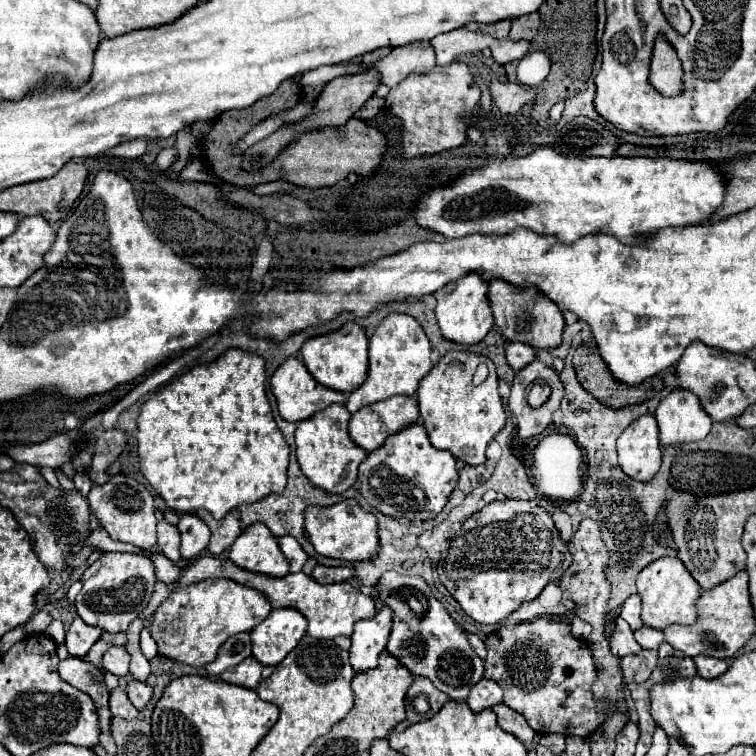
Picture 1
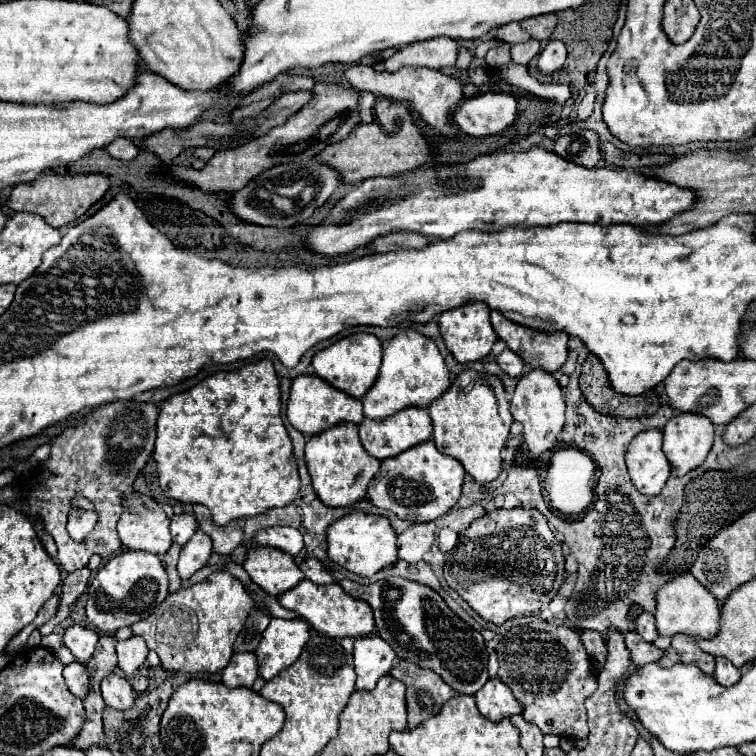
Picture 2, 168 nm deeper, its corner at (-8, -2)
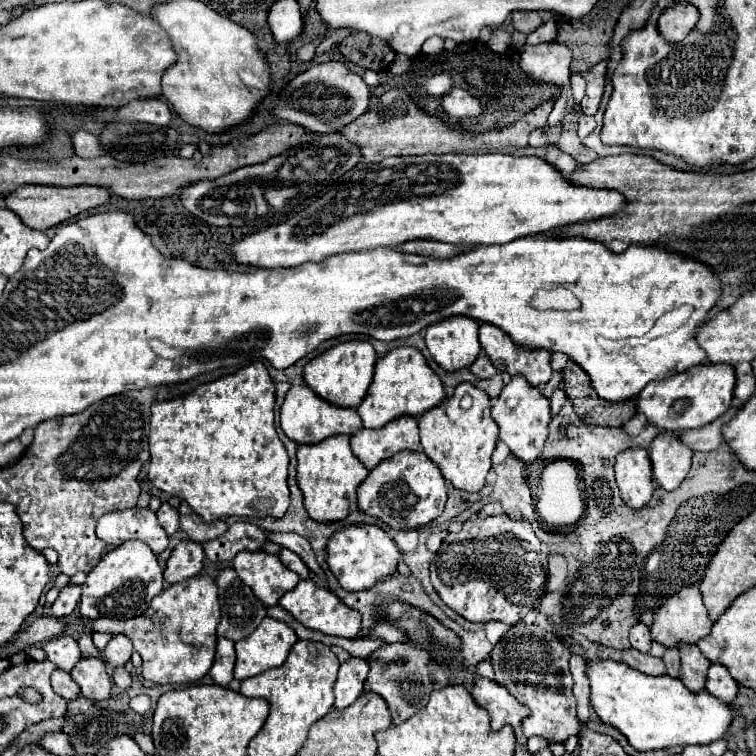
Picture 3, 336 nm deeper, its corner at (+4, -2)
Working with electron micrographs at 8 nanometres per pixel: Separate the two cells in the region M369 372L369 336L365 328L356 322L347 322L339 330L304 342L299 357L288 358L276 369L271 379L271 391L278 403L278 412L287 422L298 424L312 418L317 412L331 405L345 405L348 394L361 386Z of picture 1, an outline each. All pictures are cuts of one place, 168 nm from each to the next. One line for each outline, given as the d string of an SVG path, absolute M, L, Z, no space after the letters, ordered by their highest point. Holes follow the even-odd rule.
M350 321L339 330L306 340L299 350L299 358L316 382L326 388L350 394L358 389L368 376L369 336L363 326Z
M299 357L288 358L276 369L271 379L271 391L278 403L278 412L287 422L298 424L303 420L312 418L317 412L331 405L345 405L348 394L338 392L322 386L310 375L306 366Z

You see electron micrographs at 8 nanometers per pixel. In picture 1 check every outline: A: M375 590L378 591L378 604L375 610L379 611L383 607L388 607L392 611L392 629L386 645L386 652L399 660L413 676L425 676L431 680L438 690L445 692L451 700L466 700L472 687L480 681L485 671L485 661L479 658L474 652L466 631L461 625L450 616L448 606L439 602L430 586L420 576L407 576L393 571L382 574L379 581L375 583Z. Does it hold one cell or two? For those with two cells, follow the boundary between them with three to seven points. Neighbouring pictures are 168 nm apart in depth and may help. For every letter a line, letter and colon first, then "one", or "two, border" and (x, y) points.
A: one

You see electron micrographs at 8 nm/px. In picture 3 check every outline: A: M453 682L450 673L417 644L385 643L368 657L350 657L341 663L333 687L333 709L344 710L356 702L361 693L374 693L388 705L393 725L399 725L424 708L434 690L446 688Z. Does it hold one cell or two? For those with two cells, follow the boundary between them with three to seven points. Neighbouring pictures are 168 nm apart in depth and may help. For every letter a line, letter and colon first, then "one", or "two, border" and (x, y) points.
A: two, border (365, 658), (368, 669), (363, 679), (363, 684), (360, 687), (361, 692)

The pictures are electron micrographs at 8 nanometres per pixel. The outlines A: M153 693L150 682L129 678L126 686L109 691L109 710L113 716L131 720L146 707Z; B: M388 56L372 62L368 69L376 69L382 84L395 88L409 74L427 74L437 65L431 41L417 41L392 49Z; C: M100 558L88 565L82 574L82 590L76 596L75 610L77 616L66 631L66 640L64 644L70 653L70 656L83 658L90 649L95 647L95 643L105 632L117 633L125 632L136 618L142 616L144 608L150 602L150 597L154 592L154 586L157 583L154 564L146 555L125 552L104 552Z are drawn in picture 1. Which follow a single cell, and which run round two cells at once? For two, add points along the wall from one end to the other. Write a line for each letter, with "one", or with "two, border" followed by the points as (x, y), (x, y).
A: two, border (124, 687), (128, 700), (139, 710)
B: one
C: two, border (77, 616), (90, 625), (95, 625), (104, 630)

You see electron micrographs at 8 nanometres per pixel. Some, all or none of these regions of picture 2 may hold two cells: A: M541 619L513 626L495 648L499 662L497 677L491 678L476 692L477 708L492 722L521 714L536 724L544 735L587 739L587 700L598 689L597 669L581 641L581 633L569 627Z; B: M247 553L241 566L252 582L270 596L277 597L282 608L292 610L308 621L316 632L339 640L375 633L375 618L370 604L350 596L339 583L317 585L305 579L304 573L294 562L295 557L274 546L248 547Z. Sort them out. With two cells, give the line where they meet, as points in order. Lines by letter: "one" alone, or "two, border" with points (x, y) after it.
A: two, border (496, 677), (511, 691), (522, 709), (521, 714)
B: two, border (304, 579), (290, 587), (276, 596)

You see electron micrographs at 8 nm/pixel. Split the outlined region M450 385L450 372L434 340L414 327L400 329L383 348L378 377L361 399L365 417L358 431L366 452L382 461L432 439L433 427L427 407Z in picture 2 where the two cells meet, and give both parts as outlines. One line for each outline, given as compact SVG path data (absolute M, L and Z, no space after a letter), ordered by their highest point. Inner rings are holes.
M402 328L383 348L382 365L371 388L362 396L366 418L384 419L410 406L427 408L451 385L450 372L438 345L413 328Z
M410 406L398 410L395 414L391 414L384 419L364 417L360 425L358 425L358 431L362 446L364 446L366 452L382 461L385 458L396 456L400 452L420 444L420 442L432 439L433 427L427 408Z

